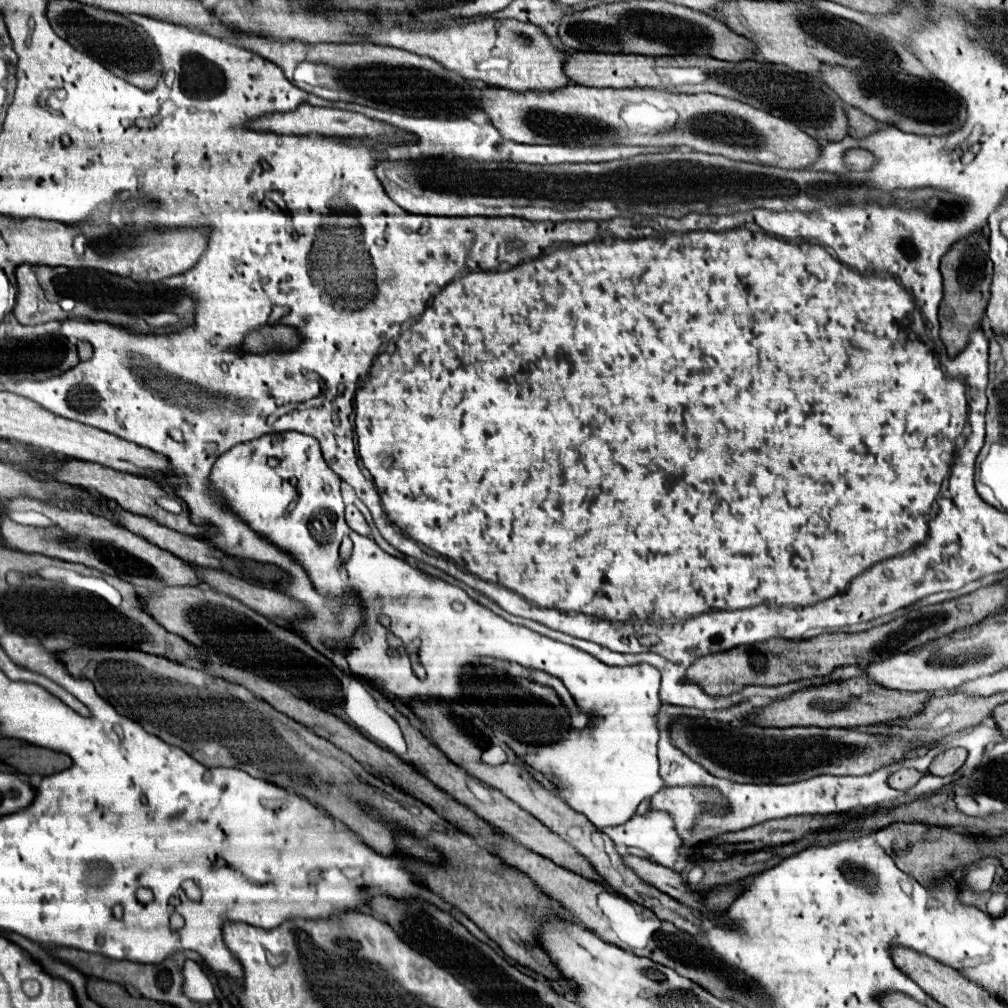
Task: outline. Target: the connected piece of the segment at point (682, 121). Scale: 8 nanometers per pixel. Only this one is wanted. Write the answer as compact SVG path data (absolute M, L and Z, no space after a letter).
M568 84L554 92L516 92L498 86L484 86L480 110L488 114L494 128L502 138L522 144L592 144L592 146L688 146L706 154L722 154L730 160L756 162L778 168L808 168L818 154L818 144L806 132L792 122L776 118L750 104L724 98L718 94L672 94L654 88L590 88L580 84Z

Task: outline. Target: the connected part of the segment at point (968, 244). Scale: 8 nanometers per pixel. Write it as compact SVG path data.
M984 230L972 232L970 236L952 244L944 254L940 272L944 276L944 298L940 304L940 338L950 356L956 356L968 344L968 332L980 326L982 314L990 300L992 262L988 258L988 236Z

